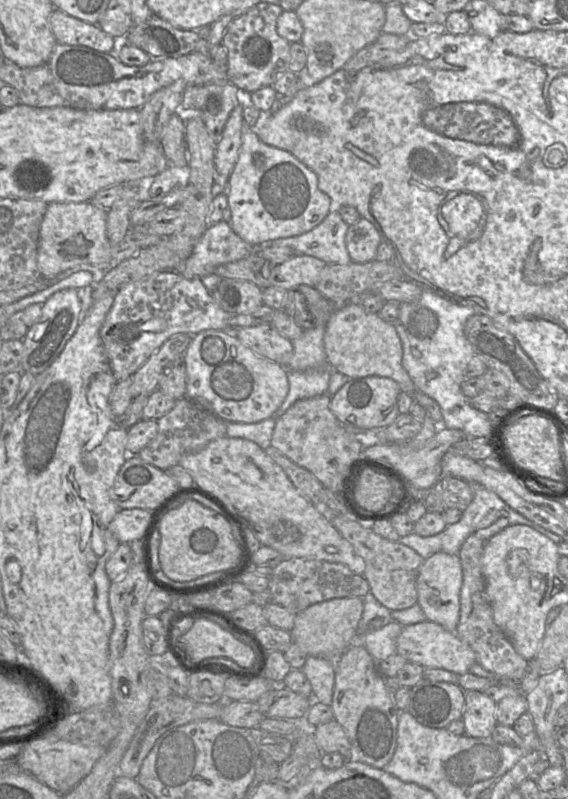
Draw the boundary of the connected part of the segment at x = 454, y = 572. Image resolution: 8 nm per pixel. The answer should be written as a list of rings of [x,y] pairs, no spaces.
[[[437,552],[426,558],[417,579],[417,604],[427,620],[441,625],[450,632],[456,632],[460,616],[460,591],[463,582],[462,567],[458,554]]]

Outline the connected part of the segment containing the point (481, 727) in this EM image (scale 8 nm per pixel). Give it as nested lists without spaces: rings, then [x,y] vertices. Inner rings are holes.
[[[466,692],[461,718],[465,725],[465,734],[475,738],[490,737],[498,724],[496,708],[497,703],[483,692]]]

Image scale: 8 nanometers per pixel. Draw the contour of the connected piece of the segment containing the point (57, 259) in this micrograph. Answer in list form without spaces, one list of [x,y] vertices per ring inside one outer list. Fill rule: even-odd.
[[[91,201],[87,202],[51,202],[40,225],[38,238],[37,264],[42,277],[53,277],[75,267],[90,267],[103,273],[113,264],[134,256],[140,247],[129,235],[117,246],[111,247],[107,237],[107,210]]]

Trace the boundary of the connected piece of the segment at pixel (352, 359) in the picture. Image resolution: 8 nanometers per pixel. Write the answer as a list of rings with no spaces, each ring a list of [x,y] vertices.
[[[359,301],[335,308],[325,325],[323,345],[329,366],[350,379],[387,377],[396,381],[407,394],[418,391],[402,366],[402,344],[395,326],[384,321],[378,313],[366,312]]]

